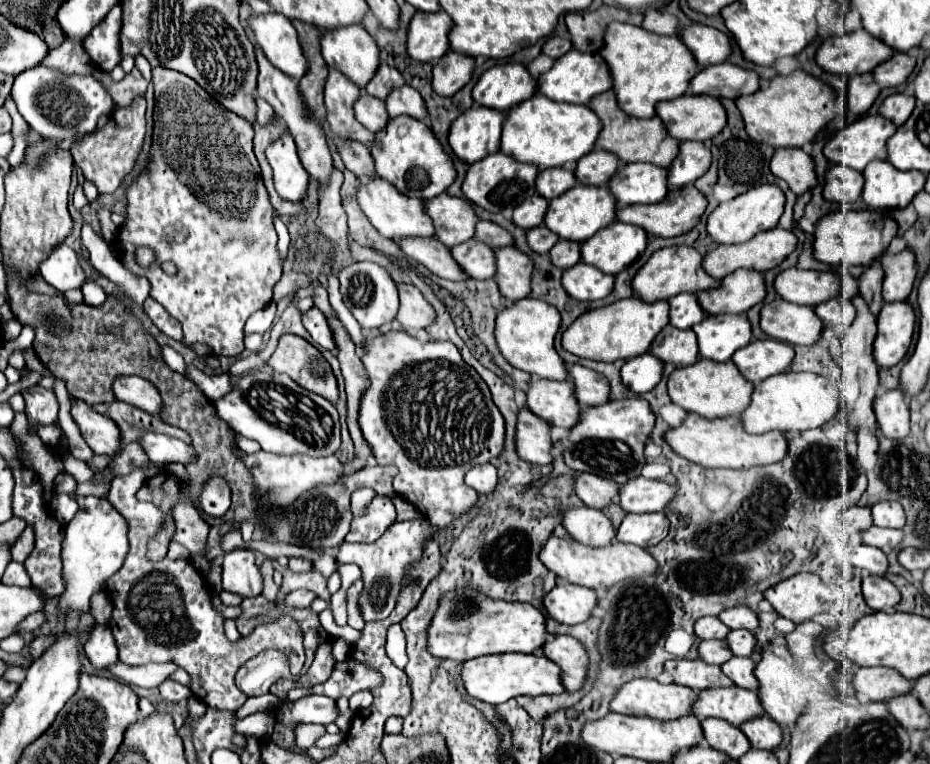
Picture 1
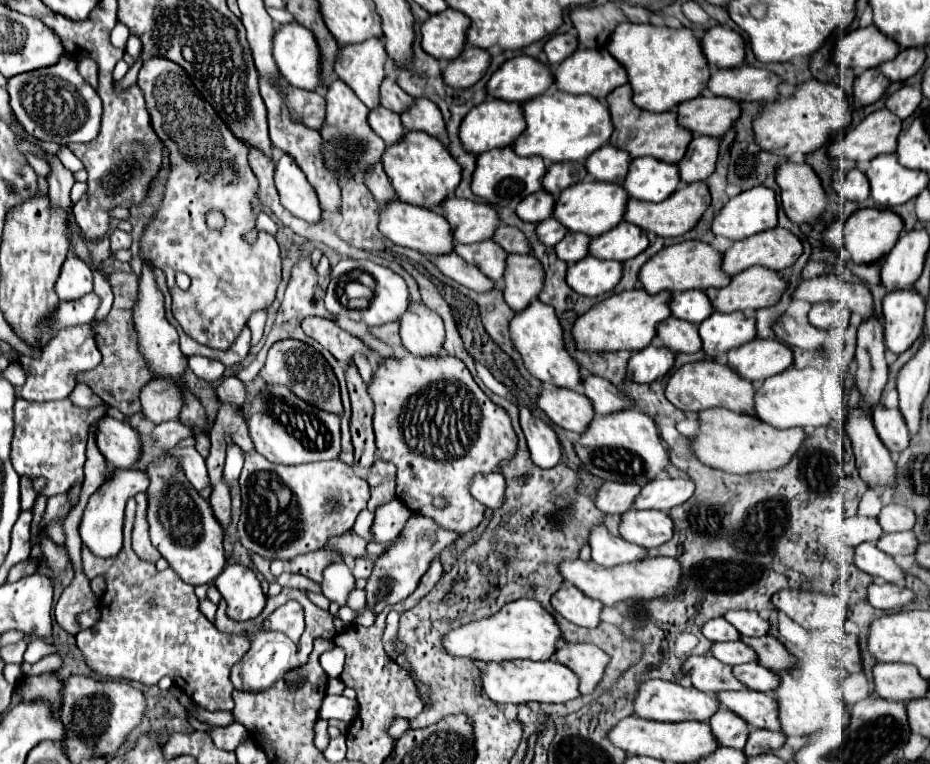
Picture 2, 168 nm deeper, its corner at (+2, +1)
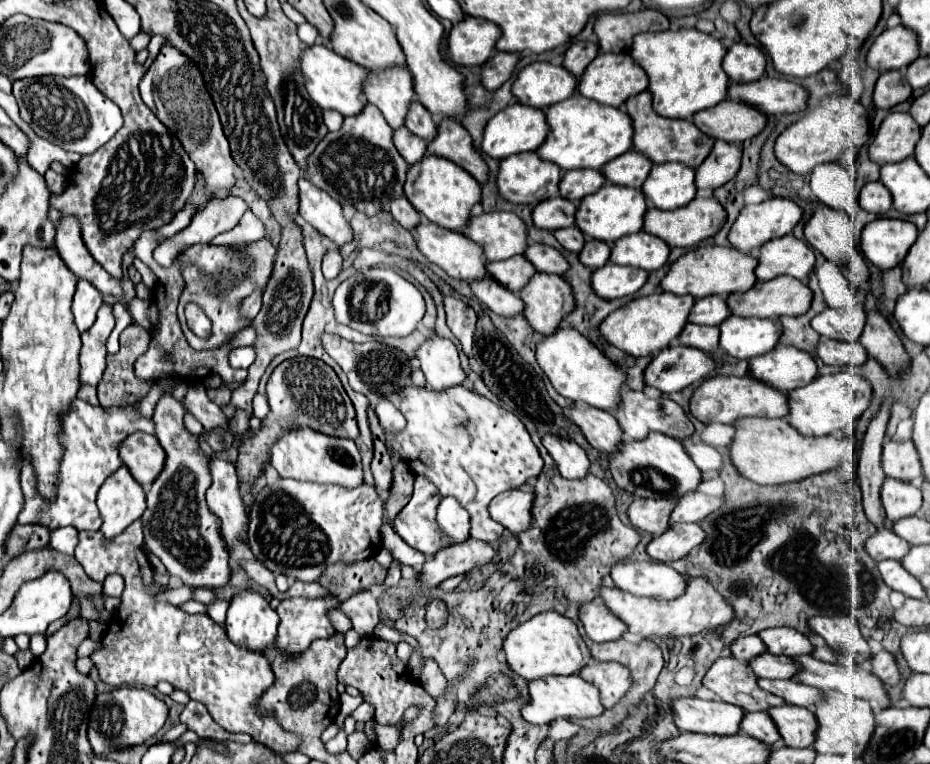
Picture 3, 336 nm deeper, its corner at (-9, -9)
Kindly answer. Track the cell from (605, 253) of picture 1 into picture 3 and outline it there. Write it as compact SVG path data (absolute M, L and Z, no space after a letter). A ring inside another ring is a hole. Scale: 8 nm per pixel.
M635 232L617 240L611 248L611 262L643 268L647 272L661 268L669 258L669 246L647 232Z

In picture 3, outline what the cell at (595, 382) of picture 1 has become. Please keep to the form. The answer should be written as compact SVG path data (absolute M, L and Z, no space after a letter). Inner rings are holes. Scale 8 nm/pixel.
M635 390L621 392L621 400L619 400L619 406L613 410L613 416L619 422L623 436L631 438L631 440L643 440L647 436L647 432L661 432L661 434L667 434L667 436L677 438L677 440L693 434L693 426L691 426L685 410L681 406L677 406L669 398L651 400L643 392L635 392Z

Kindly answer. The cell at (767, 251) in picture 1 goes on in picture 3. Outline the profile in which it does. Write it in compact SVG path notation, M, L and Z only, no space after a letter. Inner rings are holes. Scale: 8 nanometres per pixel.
M787 234L761 246L755 276L757 282L773 280L775 276L781 274L807 282L813 264L815 264L813 250L803 240L797 240L795 236Z

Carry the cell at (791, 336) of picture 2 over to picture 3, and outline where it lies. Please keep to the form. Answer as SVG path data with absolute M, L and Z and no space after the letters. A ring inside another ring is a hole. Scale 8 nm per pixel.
M821 338L817 342L817 356L831 366L861 366L867 360L867 350L855 342L839 342Z

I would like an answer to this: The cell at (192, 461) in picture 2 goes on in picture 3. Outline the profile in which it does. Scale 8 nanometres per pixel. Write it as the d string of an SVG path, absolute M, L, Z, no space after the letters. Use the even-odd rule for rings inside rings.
M213 458L209 462L211 486L207 490L207 504L219 516L221 536L231 548L239 542L241 532L247 528L247 516L239 496L235 466L225 460Z

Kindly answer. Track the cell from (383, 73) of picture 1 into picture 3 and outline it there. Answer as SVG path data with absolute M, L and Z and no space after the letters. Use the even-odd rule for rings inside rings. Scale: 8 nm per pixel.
M417 100L411 102L411 108L407 112L405 126L413 134L421 136L423 140L431 140L435 136L435 128L437 128L437 124L431 120L431 114L427 112L427 108L423 108L423 104L419 104Z

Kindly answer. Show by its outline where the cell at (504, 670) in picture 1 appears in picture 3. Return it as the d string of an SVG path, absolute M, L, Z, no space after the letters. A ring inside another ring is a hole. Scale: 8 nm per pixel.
M579 674L571 676L545 676L539 680L529 680L529 702L521 708L521 716L531 724L547 724L555 718L591 718L603 712L599 702L599 690L585 682Z

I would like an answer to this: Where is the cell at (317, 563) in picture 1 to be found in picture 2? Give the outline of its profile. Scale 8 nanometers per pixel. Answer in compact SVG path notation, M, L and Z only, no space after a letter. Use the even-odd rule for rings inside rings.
M334 562L332 566L328 566L324 570L322 594L330 602L336 602L338 606L344 606L354 588L356 588L356 580L354 580L350 568L344 562Z

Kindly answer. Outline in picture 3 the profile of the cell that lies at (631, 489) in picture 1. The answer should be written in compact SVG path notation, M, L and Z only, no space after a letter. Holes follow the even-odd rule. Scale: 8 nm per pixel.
M687 492L687 496L681 496L675 502L669 518L671 522L699 522L713 510L717 510L721 504L723 498L705 496L701 492Z

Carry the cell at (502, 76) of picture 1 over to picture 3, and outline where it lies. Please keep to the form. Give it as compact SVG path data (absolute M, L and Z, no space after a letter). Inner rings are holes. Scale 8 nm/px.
M533 62L521 68L511 92L519 104L543 110L551 104L567 100L575 88L577 78L565 68L553 66L549 62Z

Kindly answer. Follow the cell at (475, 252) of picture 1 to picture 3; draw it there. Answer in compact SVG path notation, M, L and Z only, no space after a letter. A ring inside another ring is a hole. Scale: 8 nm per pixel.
M521 254L519 256L511 256L507 260L499 260L499 262L487 262L485 268L487 268L489 276L493 276L499 284L503 284L505 288L509 288L515 294L535 274L533 264Z

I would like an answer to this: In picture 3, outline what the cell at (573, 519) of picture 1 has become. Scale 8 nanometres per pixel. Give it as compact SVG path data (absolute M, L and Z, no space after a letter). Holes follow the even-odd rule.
M627 558L613 564L611 578L617 588L635 596L671 600L685 590L685 578L663 562L635 562Z

